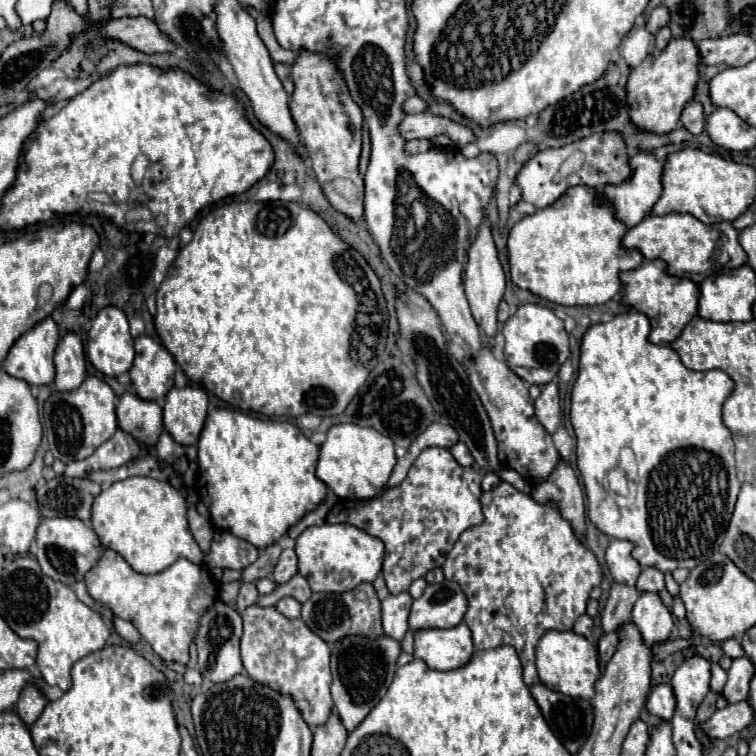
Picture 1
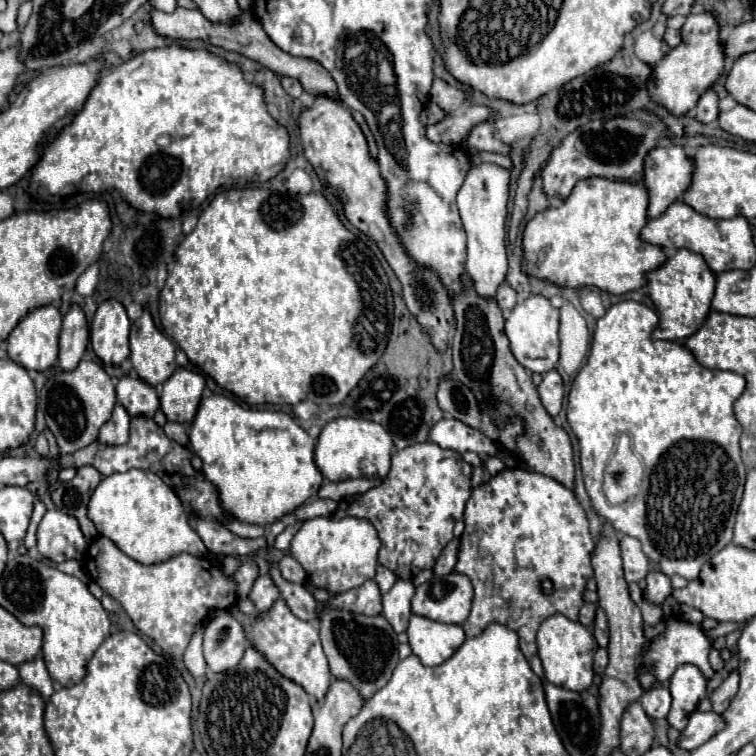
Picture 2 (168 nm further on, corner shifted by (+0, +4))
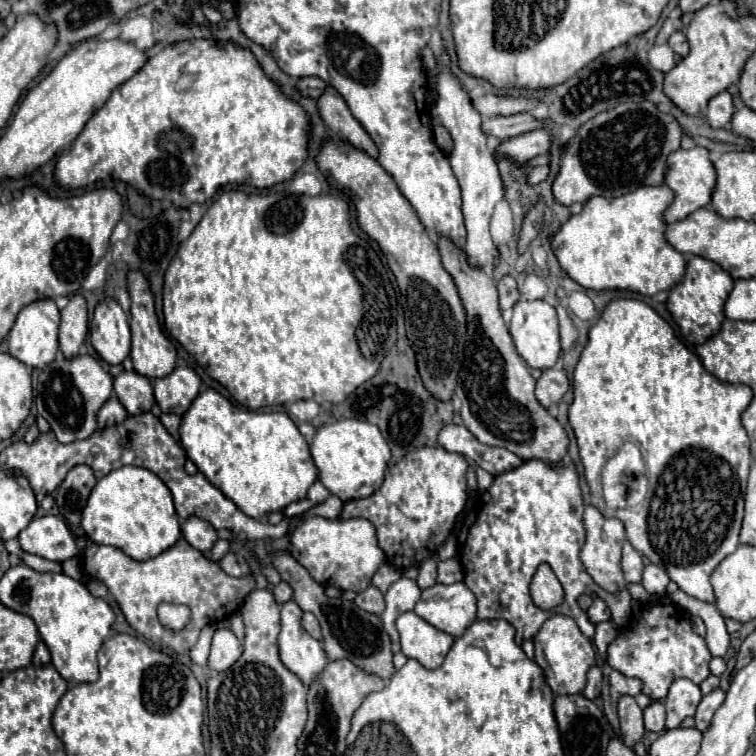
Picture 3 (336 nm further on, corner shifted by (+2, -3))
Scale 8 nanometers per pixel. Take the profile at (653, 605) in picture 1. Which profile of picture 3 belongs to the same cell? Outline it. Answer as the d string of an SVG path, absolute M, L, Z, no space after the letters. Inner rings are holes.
M647 563L647 565L645 565L641 585L643 585L651 595L663 595L665 589L667 589L667 583L669 583L669 577L667 577L667 573L665 573L663 567L653 565L653 563Z

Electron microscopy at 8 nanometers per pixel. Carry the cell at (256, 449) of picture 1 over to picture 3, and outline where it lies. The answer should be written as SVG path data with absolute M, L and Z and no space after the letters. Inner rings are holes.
M215 389L199 393L193 399L191 407L183 413L179 441L185 447L187 457L197 465L197 469L207 477L207 481L211 481L211 485L215 485L247 517L253 519L261 519L273 511L285 509L293 501L303 499L307 495L307 489L317 481L317 467L309 453L309 445L287 413L259 413L241 409Z

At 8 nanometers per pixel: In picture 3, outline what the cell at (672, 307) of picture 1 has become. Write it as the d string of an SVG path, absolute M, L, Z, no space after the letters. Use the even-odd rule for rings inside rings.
M689 257L687 273L683 281L669 291L669 299L667 299L667 309L671 311L685 339L689 339L693 333L693 345L701 345L707 339L711 339L715 333L719 333L721 323L725 319L723 305L733 285L735 285L735 279L713 261L705 257Z

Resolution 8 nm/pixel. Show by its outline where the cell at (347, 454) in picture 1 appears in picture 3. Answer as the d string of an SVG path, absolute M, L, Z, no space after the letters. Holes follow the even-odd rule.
M341 419L317 429L311 443L311 455L319 469L319 481L331 491L331 495L337 495L341 501L351 501L369 497L379 489L391 451L377 425L371 425L369 421Z

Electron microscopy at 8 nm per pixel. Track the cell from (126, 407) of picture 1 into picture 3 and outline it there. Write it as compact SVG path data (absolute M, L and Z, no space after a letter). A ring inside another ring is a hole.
M123 371L115 377L115 395L131 415L149 411L155 401L151 381L137 371Z

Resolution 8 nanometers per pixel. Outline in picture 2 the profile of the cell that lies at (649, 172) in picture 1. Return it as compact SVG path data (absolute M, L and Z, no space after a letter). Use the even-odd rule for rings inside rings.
M665 136L658 140L658 145L645 156L645 172L643 172L643 184L649 192L649 206L647 206L647 216L657 218L667 210L669 204L679 200L679 196L685 192L685 188L691 182L691 172L693 172L693 162L691 158L683 152L683 148L672 142Z

